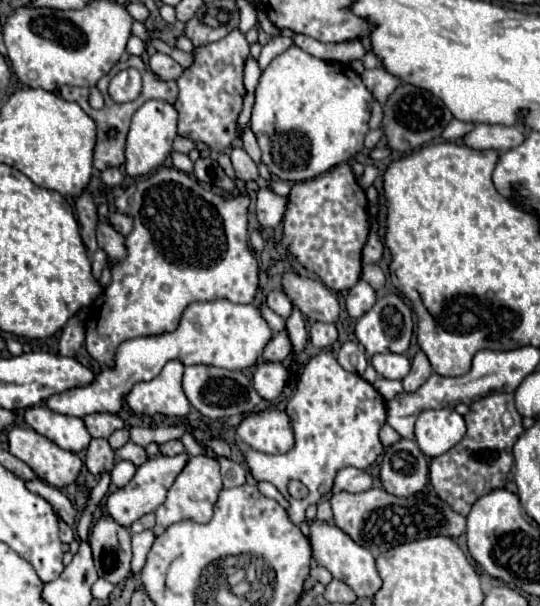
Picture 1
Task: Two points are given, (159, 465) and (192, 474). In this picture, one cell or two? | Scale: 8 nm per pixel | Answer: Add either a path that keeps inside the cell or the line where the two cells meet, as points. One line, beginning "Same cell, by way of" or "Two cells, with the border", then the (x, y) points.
Two cells, with the border (155, 513), (166, 501), (168, 490), (174, 485), (178, 474), (182, 472), (191, 457)

